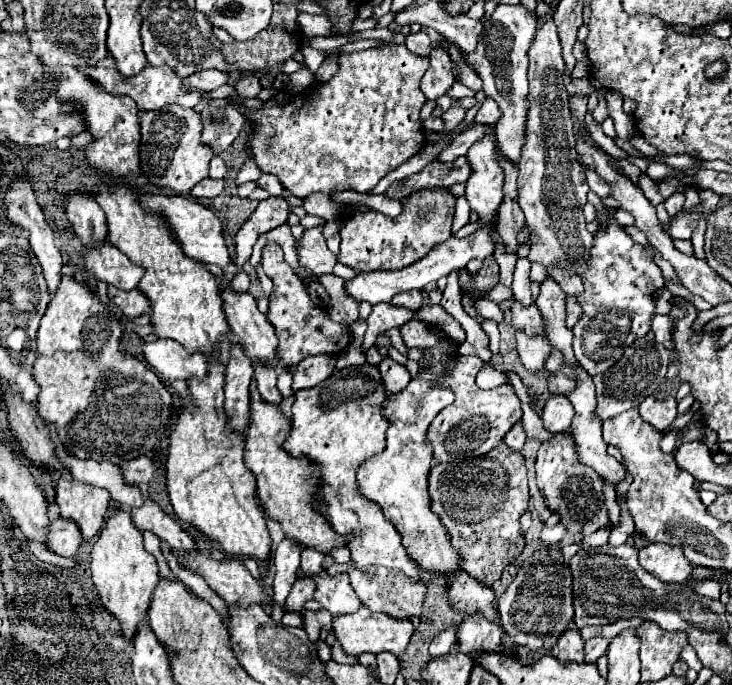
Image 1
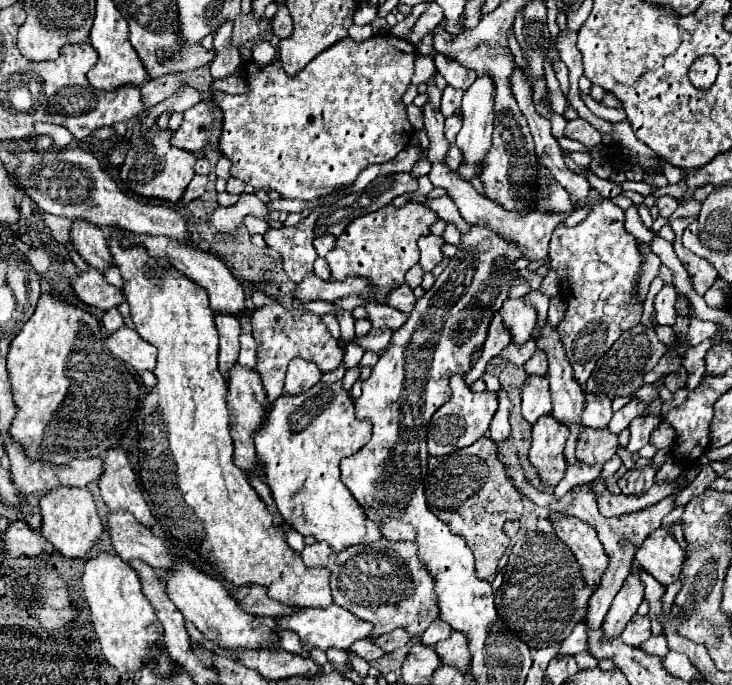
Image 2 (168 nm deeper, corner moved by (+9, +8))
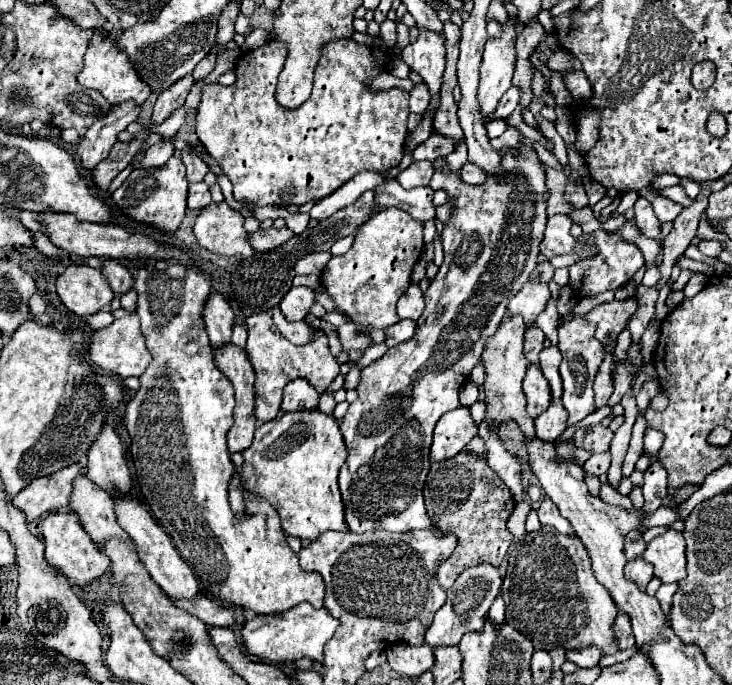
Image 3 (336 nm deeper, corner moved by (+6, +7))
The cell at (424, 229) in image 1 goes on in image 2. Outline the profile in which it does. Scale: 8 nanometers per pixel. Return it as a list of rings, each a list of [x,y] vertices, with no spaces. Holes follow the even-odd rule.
[[[408,201],[400,209],[386,205],[374,213],[354,219],[336,239],[334,249],[326,255],[332,277],[338,281],[342,281],[346,275],[368,277],[374,285],[374,299],[384,303],[386,291],[390,291],[390,287],[402,285],[404,273],[418,263],[416,241],[420,235],[428,235],[436,221],[438,215],[420,201]]]

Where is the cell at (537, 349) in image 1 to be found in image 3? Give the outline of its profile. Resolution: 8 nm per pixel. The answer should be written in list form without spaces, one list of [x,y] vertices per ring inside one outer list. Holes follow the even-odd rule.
[[[529,280],[523,284],[523,288],[517,292],[517,296],[513,296],[513,300],[509,300],[507,310],[511,314],[521,314],[525,324],[531,324],[545,310],[549,296],[551,296],[551,292],[549,292],[547,284]]]

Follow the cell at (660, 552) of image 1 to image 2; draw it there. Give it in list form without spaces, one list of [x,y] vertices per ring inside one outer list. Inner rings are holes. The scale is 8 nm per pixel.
[[[656,529],[638,547],[634,563],[646,567],[646,571],[650,571],[662,585],[670,585],[680,577],[684,553],[670,531]]]

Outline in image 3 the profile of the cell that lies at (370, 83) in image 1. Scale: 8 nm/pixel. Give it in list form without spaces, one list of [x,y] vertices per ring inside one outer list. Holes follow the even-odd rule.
[[[269,40],[253,52],[245,52],[235,66],[235,84],[205,84],[197,108],[197,136],[205,152],[221,166],[233,184],[233,198],[251,206],[301,206],[309,200],[321,200],[333,194],[341,184],[363,170],[385,172],[395,168],[403,158],[407,138],[409,94],[401,88],[369,92],[369,80],[383,72],[373,62],[369,46],[353,40],[333,40],[325,44],[315,68],[315,82],[309,100],[295,108],[281,108],[275,100],[278,77],[287,58],[287,44]]]

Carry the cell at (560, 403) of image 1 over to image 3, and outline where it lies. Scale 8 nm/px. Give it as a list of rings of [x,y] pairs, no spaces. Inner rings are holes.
[[[529,364],[523,380],[523,392],[527,396],[527,412],[531,418],[537,418],[541,412],[545,412],[551,402],[551,388],[539,364]]]

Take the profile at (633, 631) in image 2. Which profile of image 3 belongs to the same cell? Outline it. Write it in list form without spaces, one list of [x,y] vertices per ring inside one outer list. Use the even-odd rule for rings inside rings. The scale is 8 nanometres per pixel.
[[[617,614],[617,620],[613,622],[613,632],[615,632],[615,638],[619,642],[619,650],[625,650],[625,648],[631,648],[635,646],[635,640],[633,640],[633,632],[629,628],[629,618],[625,614]]]

